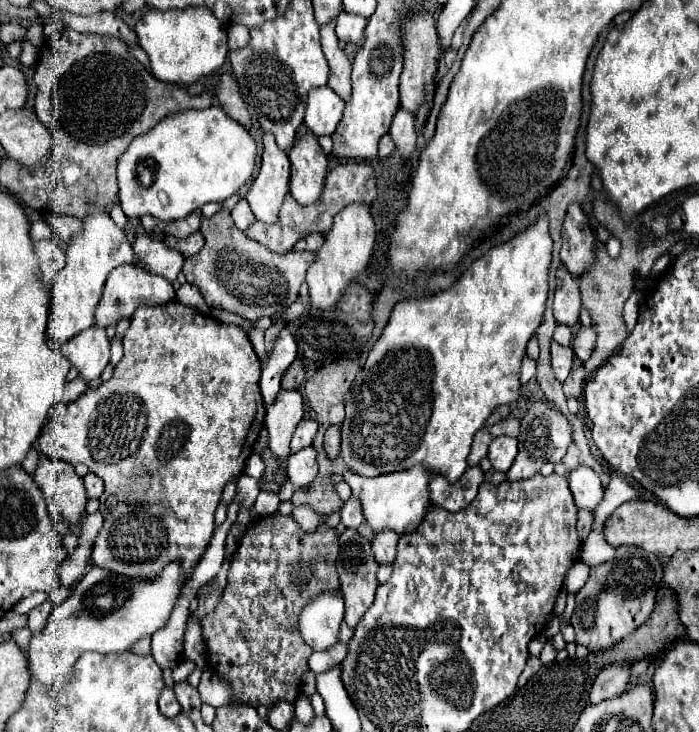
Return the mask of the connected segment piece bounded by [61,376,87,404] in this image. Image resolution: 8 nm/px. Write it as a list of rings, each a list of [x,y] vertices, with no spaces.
[[[77,376],[75,380],[71,380],[71,382],[65,384],[65,390],[63,390],[63,398],[61,398],[61,402],[63,402],[63,404],[69,404],[69,402],[73,402],[77,396],[81,396],[85,390],[87,390],[85,380],[83,380],[81,376]]]

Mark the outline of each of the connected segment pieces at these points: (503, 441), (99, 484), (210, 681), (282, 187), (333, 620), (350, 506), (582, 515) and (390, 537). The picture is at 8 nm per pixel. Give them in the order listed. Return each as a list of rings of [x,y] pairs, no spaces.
[[[497,436],[489,444],[487,458],[491,460],[491,466],[499,472],[507,472],[517,456],[517,440],[511,436]]]
[[[89,472],[83,478],[83,482],[85,482],[85,488],[87,488],[87,496],[89,498],[99,498],[103,494],[103,480],[99,476],[95,476],[95,474]]]
[[[207,668],[201,676],[199,694],[201,694],[201,700],[205,704],[211,704],[215,708],[219,708],[223,704],[230,704],[233,700],[233,688],[227,682],[223,682],[219,678],[219,674],[211,668]]]
[[[271,134],[263,136],[261,170],[247,190],[247,202],[261,222],[275,222],[279,218],[281,204],[289,194],[289,158],[279,150]]]
[[[337,592],[315,596],[299,618],[303,640],[313,650],[329,650],[339,642],[339,626],[343,622],[343,598]]]
[[[351,496],[345,502],[345,506],[341,508],[341,522],[345,524],[345,528],[359,528],[359,524],[363,522],[363,510],[359,498]]]
[[[579,510],[577,514],[577,532],[581,536],[581,540],[585,540],[591,532],[591,526],[593,526],[593,512],[591,510]]]
[[[381,530],[381,532],[373,534],[371,548],[373,548],[373,554],[379,564],[393,564],[397,540],[399,540],[399,536],[393,530]]]

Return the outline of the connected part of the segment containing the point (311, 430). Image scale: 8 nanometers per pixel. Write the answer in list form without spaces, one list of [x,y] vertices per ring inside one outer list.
[[[303,418],[295,432],[293,432],[293,438],[291,438],[291,452],[297,452],[305,446],[309,446],[315,438],[315,432],[317,432],[317,422],[313,418]]]

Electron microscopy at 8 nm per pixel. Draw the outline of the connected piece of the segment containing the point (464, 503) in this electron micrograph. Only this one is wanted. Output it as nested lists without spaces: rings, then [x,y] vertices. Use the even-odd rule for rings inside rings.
[[[479,466],[467,468],[457,482],[449,482],[443,476],[435,476],[429,486],[431,502],[449,512],[459,512],[467,508],[471,500],[477,496],[481,482],[483,482],[483,470]]]

